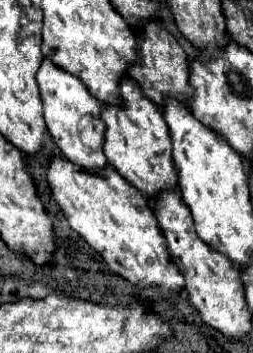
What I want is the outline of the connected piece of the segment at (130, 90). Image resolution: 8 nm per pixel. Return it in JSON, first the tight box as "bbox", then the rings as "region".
{"bbox":[101,80,177,198],"region":[[[125,80],[121,84],[121,96],[125,96],[125,108],[105,108],[101,118],[107,126],[105,132],[105,156],[129,184],[133,184],[147,198],[155,198],[157,194],[177,188],[177,168],[171,156],[171,136],[163,112],[155,108],[151,100],[141,96],[141,88],[133,84],[133,80]]]}

